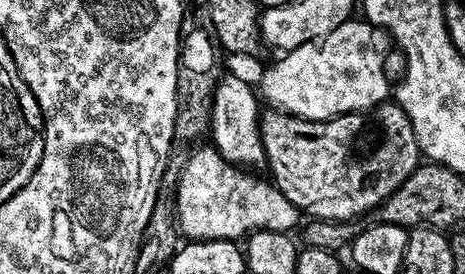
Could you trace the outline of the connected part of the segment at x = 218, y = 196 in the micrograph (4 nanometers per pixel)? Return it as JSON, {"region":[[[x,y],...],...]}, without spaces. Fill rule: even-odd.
{"region":[[[212,145],[194,149],[186,158],[177,181],[178,231],[194,242],[211,242],[216,238],[224,242],[241,240],[254,230],[292,231],[299,217],[297,207],[285,199],[272,181],[265,179],[264,182],[249,174],[252,173],[223,160],[221,153]]]}

